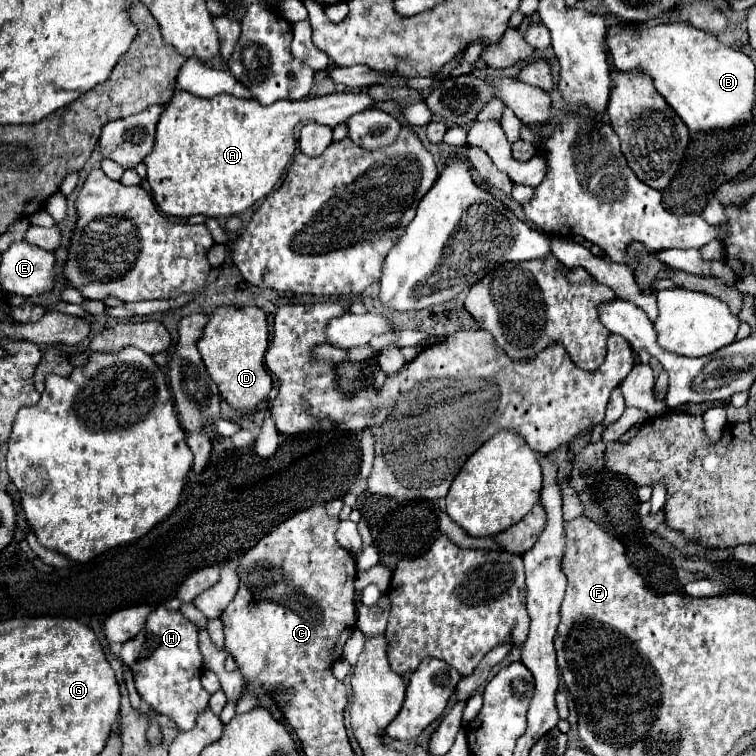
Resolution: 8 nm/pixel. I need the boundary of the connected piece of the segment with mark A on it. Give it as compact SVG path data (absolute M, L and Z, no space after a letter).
M180 91L172 95L168 107L160 115L154 151L144 159L147 168L146 179L150 183L154 201L164 213L176 217L238 215L252 207L256 201L264 199L278 183L280 175L284 173L286 165L294 155L294 127L300 121L308 119L316 123L326 123L328 127L336 127L338 123L348 121L350 115L364 111L370 105L372 99L366 93L332 93L304 101L276 101L264 107L252 99L240 99L226 93L216 95L212 99L200 99Z

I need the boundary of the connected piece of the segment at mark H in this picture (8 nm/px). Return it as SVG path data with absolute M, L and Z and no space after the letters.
M158 607L150 613L146 627L130 641L122 643L120 659L132 669L142 701L154 711L168 715L180 731L192 729L200 709L208 707L208 691L200 685L202 655L198 649L198 629L178 611Z

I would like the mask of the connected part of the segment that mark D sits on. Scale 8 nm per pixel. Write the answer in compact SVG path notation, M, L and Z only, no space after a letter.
M218 307L198 341L198 351L202 361L220 389L220 395L236 411L252 411L260 407L270 389L274 387L272 375L264 365L264 355L268 349L268 323L266 313L258 307Z

